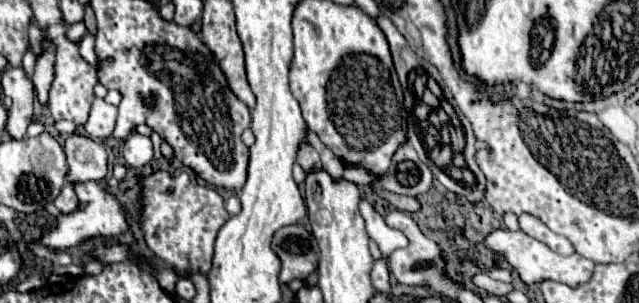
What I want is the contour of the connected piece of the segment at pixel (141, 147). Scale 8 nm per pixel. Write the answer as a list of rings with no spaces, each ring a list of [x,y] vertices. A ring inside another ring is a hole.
[[[132,132],[128,136],[128,140],[124,142],[124,160],[128,166],[132,168],[142,168],[144,164],[148,164],[154,158],[154,150],[152,150],[152,140],[148,136],[142,136],[138,132]]]

